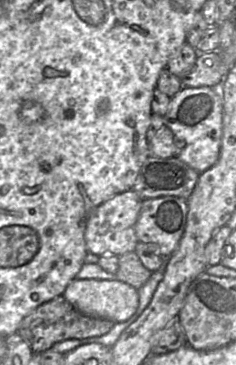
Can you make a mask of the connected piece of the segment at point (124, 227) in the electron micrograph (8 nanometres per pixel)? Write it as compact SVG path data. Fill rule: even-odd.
M133 190L118 193L100 204L89 217L85 229L87 252L97 256L121 256L135 250L138 238L135 232L143 199Z

